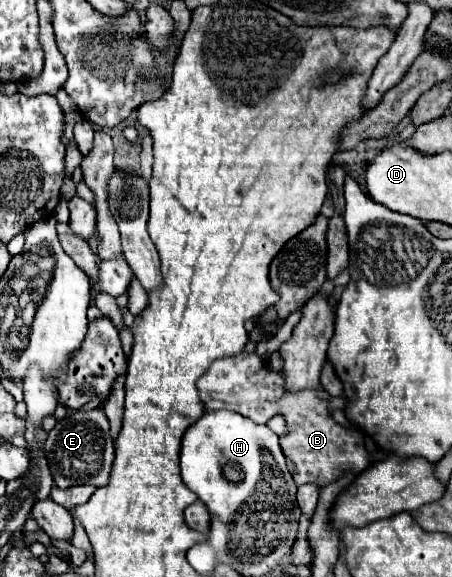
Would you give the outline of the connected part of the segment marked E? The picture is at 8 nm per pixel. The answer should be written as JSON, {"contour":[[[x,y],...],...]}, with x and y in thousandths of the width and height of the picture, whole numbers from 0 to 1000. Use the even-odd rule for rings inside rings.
{"contour":[[[228,707],[206,711],[170,711],[144,721],[122,742],[108,749],[100,766],[100,790],[113,808],[113,821],[126,846],[157,846],[175,839],[232,842],[241,832],[246,804],[250,804],[250,759],[241,752],[241,728]]]}

